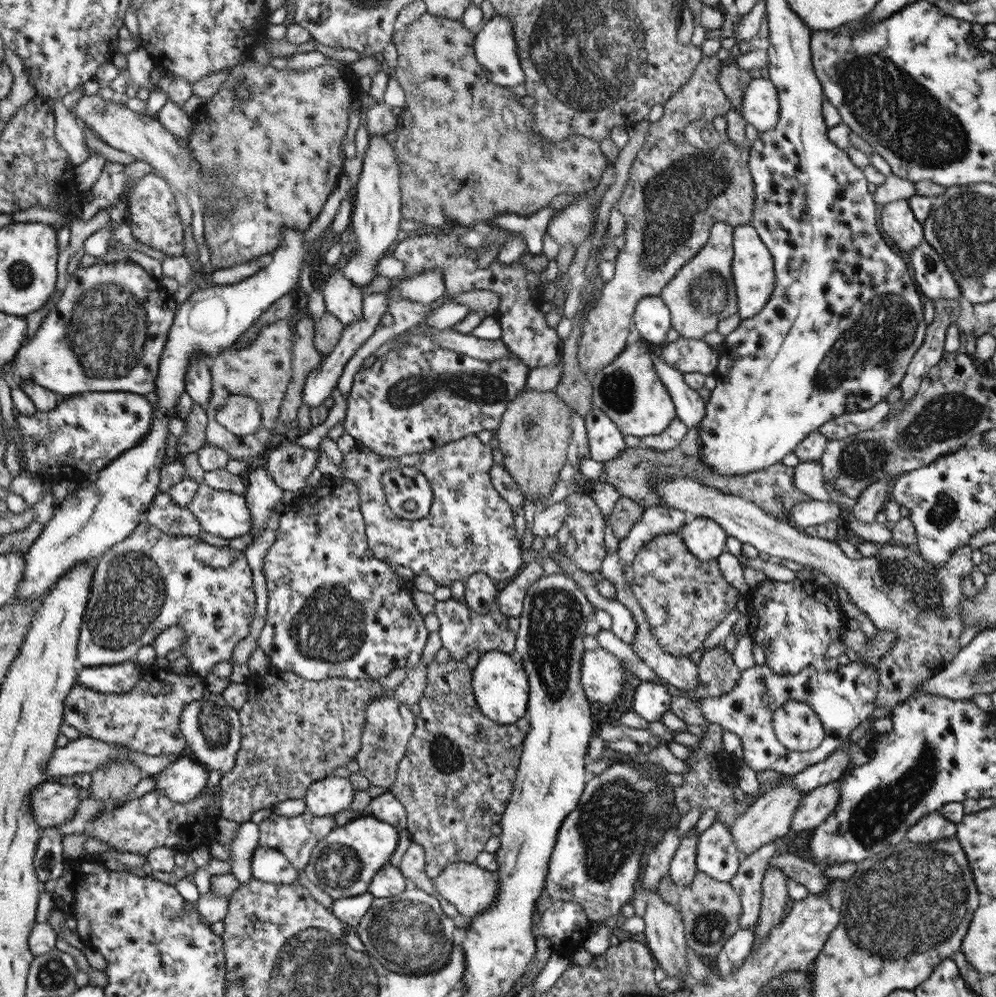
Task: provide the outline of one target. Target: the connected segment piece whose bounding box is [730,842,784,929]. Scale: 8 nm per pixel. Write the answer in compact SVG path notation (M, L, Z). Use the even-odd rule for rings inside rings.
M778 842L766 844L740 861L737 874L730 880L743 906L740 928L755 927L759 922L763 895L761 885L767 872L768 860L783 850L784 847Z

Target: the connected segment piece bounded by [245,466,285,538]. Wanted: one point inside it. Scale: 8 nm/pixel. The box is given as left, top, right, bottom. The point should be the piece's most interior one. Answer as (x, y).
(262, 493)

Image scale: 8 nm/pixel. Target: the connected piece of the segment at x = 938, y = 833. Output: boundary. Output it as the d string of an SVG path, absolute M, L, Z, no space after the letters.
M934 811L916 821L916 824L906 831L906 839L913 843L938 841L956 835L957 828L957 823Z

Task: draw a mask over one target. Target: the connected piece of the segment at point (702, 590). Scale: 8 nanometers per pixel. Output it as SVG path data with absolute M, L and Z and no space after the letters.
M680 532L660 534L650 540L633 560L634 580L631 591L636 596L646 622L650 624L650 632L655 636L658 646L672 656L689 657L692 652L702 649L706 636L718 626L734 609L738 598L738 591L722 575L718 566L718 559L702 561L694 556L684 544Z

